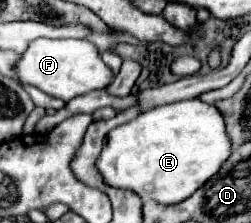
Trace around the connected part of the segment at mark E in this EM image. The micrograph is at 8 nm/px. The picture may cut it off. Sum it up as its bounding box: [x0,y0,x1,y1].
[96,98,230,204]

